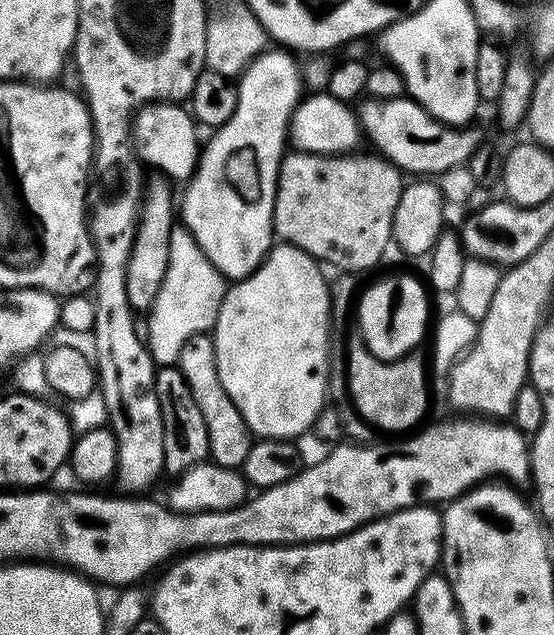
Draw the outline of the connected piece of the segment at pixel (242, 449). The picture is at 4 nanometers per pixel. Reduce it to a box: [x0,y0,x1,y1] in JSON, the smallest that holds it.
[177,332,252,469]

